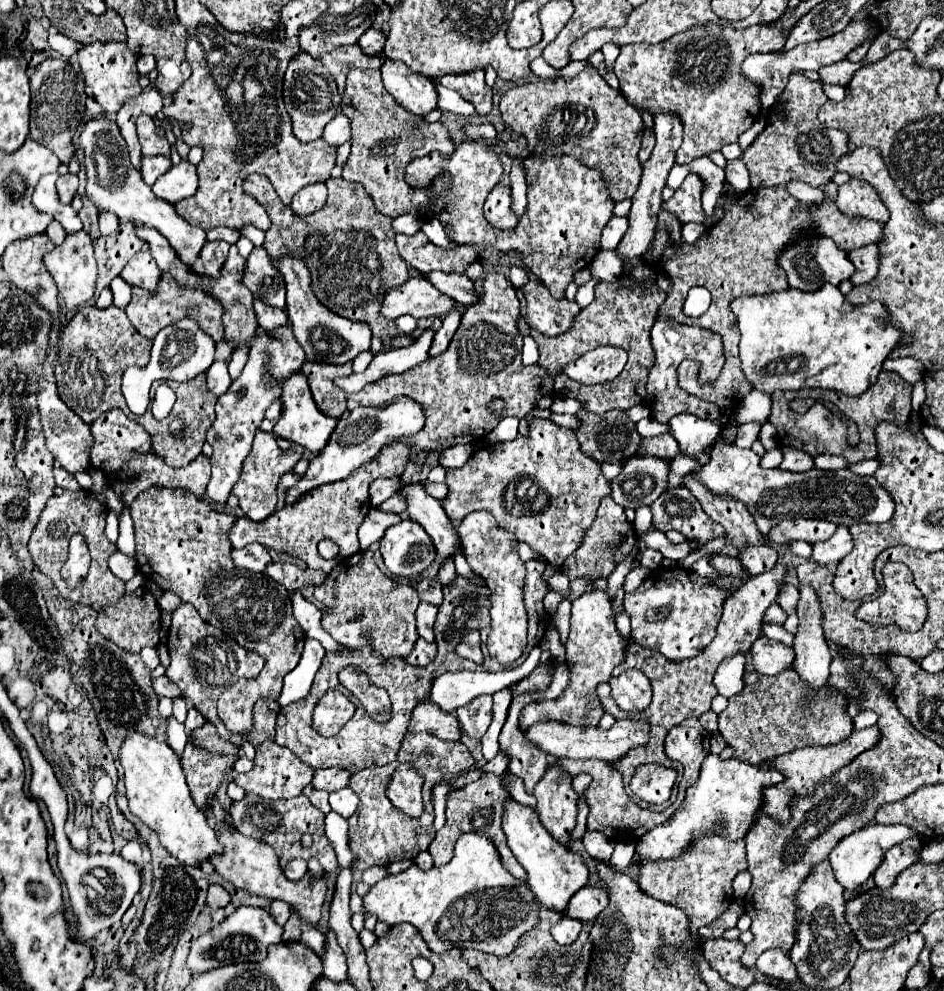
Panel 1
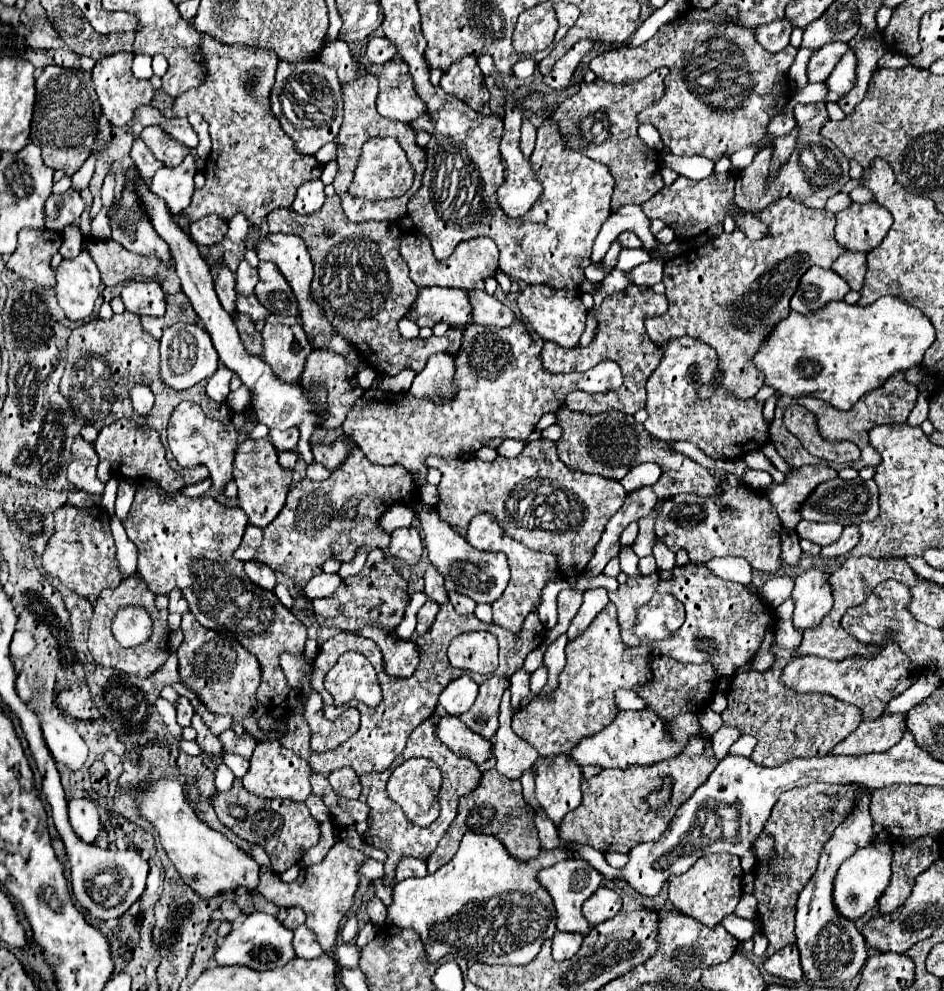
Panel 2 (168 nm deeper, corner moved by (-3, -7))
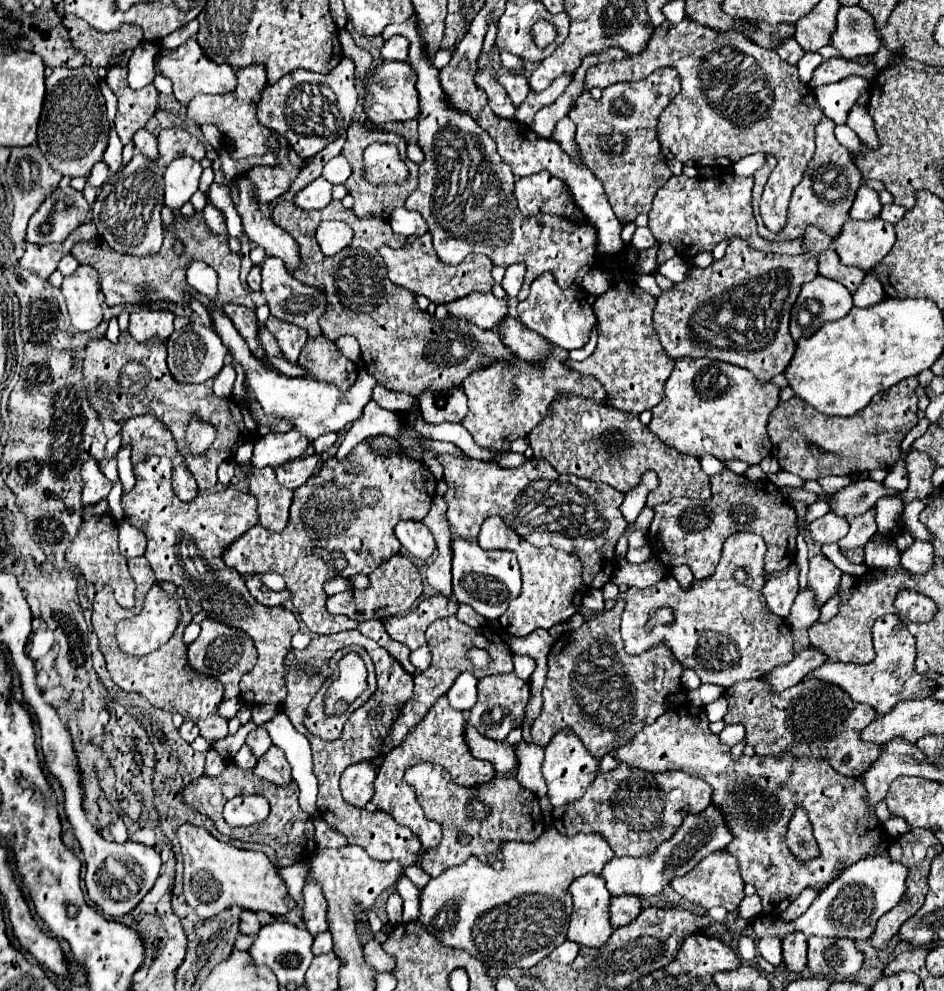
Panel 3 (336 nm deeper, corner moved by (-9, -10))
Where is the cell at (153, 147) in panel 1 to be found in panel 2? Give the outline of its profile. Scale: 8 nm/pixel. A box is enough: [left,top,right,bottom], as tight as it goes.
[141,126,189,166]

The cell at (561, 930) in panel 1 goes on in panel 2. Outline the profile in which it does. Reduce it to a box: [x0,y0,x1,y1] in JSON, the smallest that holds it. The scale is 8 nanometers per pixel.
[553,932,583,960]

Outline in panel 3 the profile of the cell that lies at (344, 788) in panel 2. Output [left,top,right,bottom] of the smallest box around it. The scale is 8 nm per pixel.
[341,761,377,807]

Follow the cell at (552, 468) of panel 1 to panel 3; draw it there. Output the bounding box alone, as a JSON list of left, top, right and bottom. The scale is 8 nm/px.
[437,453,627,589]

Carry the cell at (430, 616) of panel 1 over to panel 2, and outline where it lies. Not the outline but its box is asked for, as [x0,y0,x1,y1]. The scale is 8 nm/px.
[415,600,439,636]

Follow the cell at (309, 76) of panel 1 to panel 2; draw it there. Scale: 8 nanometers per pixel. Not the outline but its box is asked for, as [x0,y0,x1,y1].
[271,62,343,154]

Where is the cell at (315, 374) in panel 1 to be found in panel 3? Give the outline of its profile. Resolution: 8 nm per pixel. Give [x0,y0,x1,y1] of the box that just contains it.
[297,335,357,391]

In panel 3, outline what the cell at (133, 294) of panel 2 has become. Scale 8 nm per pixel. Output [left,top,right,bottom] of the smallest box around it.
[129,307,173,343]

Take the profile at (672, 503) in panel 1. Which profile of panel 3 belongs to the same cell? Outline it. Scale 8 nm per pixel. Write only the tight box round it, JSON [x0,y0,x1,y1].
[647,471,795,581]

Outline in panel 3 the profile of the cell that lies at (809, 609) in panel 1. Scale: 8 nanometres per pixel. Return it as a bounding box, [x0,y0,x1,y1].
[809,555,841,605]

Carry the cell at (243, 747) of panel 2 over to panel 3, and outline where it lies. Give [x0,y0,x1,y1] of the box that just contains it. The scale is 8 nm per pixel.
[247,727,273,757]

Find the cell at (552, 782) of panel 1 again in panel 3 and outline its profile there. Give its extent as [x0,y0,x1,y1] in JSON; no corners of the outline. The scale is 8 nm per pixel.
[543,727,599,807]

